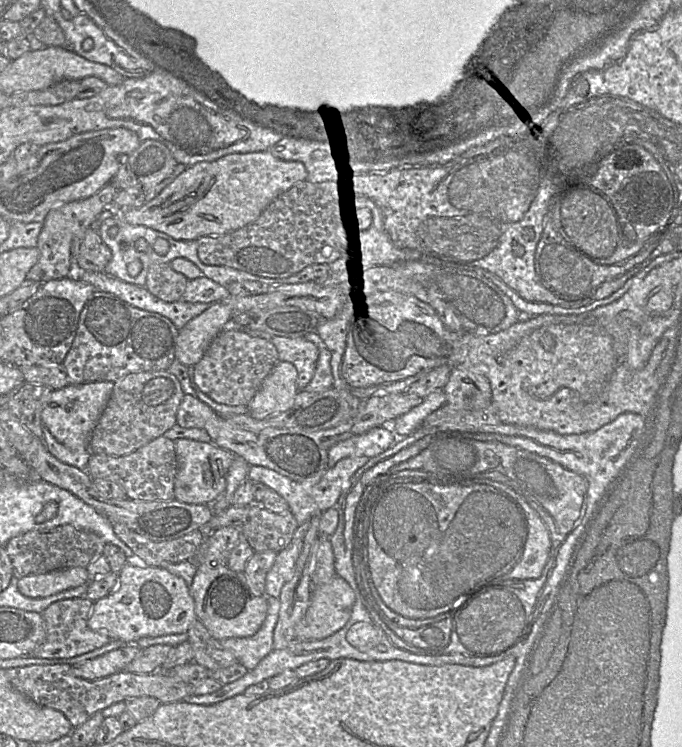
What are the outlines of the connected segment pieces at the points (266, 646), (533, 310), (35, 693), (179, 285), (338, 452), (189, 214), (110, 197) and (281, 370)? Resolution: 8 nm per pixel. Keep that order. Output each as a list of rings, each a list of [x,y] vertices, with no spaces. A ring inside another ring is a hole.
[[[267,597],[267,599],[266,618],[254,635],[219,640],[248,671],[254,669],[273,650],[273,635],[279,617],[280,600],[277,597]]]
[[[473,268],[477,273],[482,274],[489,279],[494,285],[496,285],[514,304],[520,314],[538,316],[541,314],[555,314],[555,315],[579,315],[585,312],[592,311],[600,306],[607,305],[621,296],[623,296],[628,289],[640,279],[632,277],[617,291],[611,294],[609,297],[595,300],[592,303],[581,307],[562,307],[560,305],[552,303],[537,303],[530,302],[520,297],[513,289],[511,289],[502,279],[497,275],[483,270],[481,268]]]
[[[69,664],[31,665],[6,669],[12,686],[40,706],[62,712],[73,728],[85,723],[93,714],[130,697],[151,696],[161,703],[184,700],[194,695],[195,686],[170,673],[157,671],[152,674],[135,674],[121,671],[98,680],[85,680],[75,675],[75,667]]]
[[[153,263],[148,269],[145,287],[165,302],[180,301],[189,279],[176,272],[170,263]]]
[[[389,426],[375,427],[361,435],[354,435],[343,440],[328,451],[328,467],[348,457],[366,456],[368,458],[377,456],[391,447],[398,438]]]
[[[269,151],[230,154],[213,162],[201,162],[186,168],[153,200],[139,208],[124,210],[121,216],[131,225],[147,226],[175,240],[198,240],[205,236],[227,234],[252,223],[275,198],[305,180],[306,170],[301,163],[277,159]]]
[[[108,183],[88,198],[72,201],[51,210],[42,222],[43,227],[38,236],[39,259],[27,273],[25,282],[43,283],[67,277],[73,260],[71,254],[72,241],[91,227],[104,209],[113,206],[118,192],[111,183]]]
[[[278,361],[247,405],[247,413],[255,419],[264,419],[290,409],[298,393],[296,384],[295,366]]]

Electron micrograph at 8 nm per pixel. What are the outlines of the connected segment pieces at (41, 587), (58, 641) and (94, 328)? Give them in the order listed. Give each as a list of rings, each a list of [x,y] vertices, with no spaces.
[[[71,567],[22,577],[17,587],[24,596],[45,598],[85,583],[89,583],[87,568]]]
[[[87,598],[65,599],[53,603],[41,615],[45,623],[45,637],[40,645],[30,654],[35,658],[66,659],[93,651],[108,644],[111,638],[93,631],[88,620],[94,602]]]
[[[95,290],[80,313],[78,328],[63,365],[69,384],[116,382],[128,374],[167,370],[175,358],[179,329],[168,318]]]

